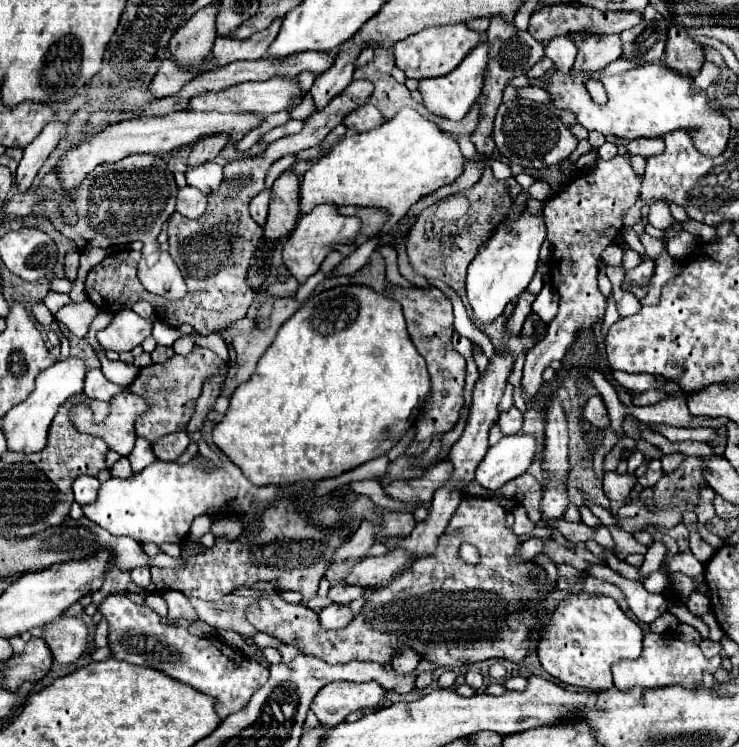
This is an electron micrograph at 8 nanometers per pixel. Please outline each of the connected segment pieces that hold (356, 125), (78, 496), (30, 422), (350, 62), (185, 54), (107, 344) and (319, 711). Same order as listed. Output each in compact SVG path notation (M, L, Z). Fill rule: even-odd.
M370 103L368 105L362 105L358 107L356 111L352 111L346 119L344 119L344 125L352 131L372 131L372 129L378 129L382 123L384 123L384 115L378 111L378 107L372 107Z
M78 477L74 481L74 499L78 505L90 505L90 503L96 503L96 497L98 497L98 489L100 489L100 483L96 477Z
M66 357L62 361L52 363L40 375L36 377L36 389L16 407L12 407L6 417L2 429L6 431L8 449L22 451L22 453L34 453L40 451L46 445L46 429L50 427L58 407L66 403L72 395L80 395L84 389L84 375L86 375L86 363L80 357Z
M350 43L348 49L338 53L338 57L334 61L334 67L316 77L316 81L314 81L312 89L310 89L310 93L314 97L314 103L316 103L316 109L326 107L326 103L330 99L334 99L340 91L344 91L346 85L350 85L354 69L356 69L354 63L356 63L362 49L364 49L364 45Z
M214 1L198 9L170 39L168 49L180 65L198 65L212 51L216 39L218 5L220 1Z
M122 309L114 315L112 323L106 329L96 333L96 339L104 349L112 349L118 353L132 351L146 337L150 337L154 323L156 323L156 315L144 319L132 309Z
M336 681L318 691L312 703L312 711L316 713L320 723L335 727L350 713L367 707L376 708L384 701L384 695L386 689L376 681L366 683Z

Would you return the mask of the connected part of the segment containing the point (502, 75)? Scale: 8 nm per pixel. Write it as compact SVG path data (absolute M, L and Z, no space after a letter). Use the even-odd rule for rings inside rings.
M498 19L490 21L490 27L486 31L492 51L490 51L490 63L486 67L486 79L484 79L484 89L482 95L478 97L478 105L480 105L480 123L472 135L472 143L476 145L478 155L492 155L494 151L494 139L492 139L492 121L496 115L498 105L502 103L502 93L504 87L510 79L518 77L518 75L526 75L542 57L544 57L544 45L540 41L536 41L530 33L520 33L514 29L514 25L508 23L498 23Z

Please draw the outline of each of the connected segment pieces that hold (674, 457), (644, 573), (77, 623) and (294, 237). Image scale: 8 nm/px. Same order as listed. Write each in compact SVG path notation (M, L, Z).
M682 453L664 455L664 457L662 457L662 471L664 471L664 473L672 473L672 471L676 471L686 459L688 459L688 457L682 455Z
M654 543L652 547L648 547L646 559L644 559L642 567L640 567L640 579L638 579L640 583L642 583L650 573L654 573L654 571L660 569L660 563L662 563L662 559L664 559L664 553L666 553L666 545L664 545L664 543Z
M60 617L44 627L42 639L58 663L72 665L88 649L88 627L78 617Z
M316 205L310 213L302 215L296 229L292 231L290 239L284 245L282 257L290 273L298 279L298 283L304 283L310 275L314 275L322 261L328 257L328 253L334 251L334 245L352 245L356 243L358 231L362 227L362 221L358 217L344 217L338 213L336 205Z

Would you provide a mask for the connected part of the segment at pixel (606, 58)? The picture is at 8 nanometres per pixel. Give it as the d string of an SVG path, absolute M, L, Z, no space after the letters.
M590 35L578 47L576 71L598 71L622 57L620 35Z

